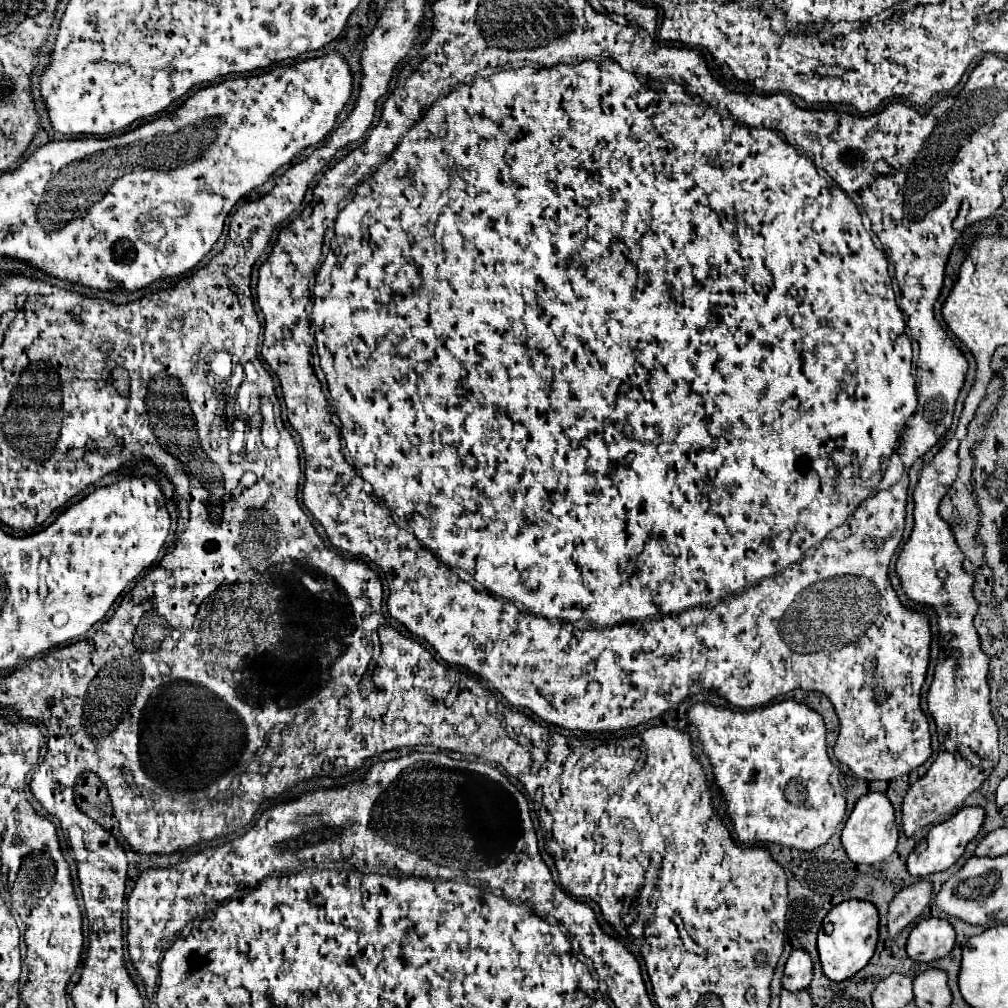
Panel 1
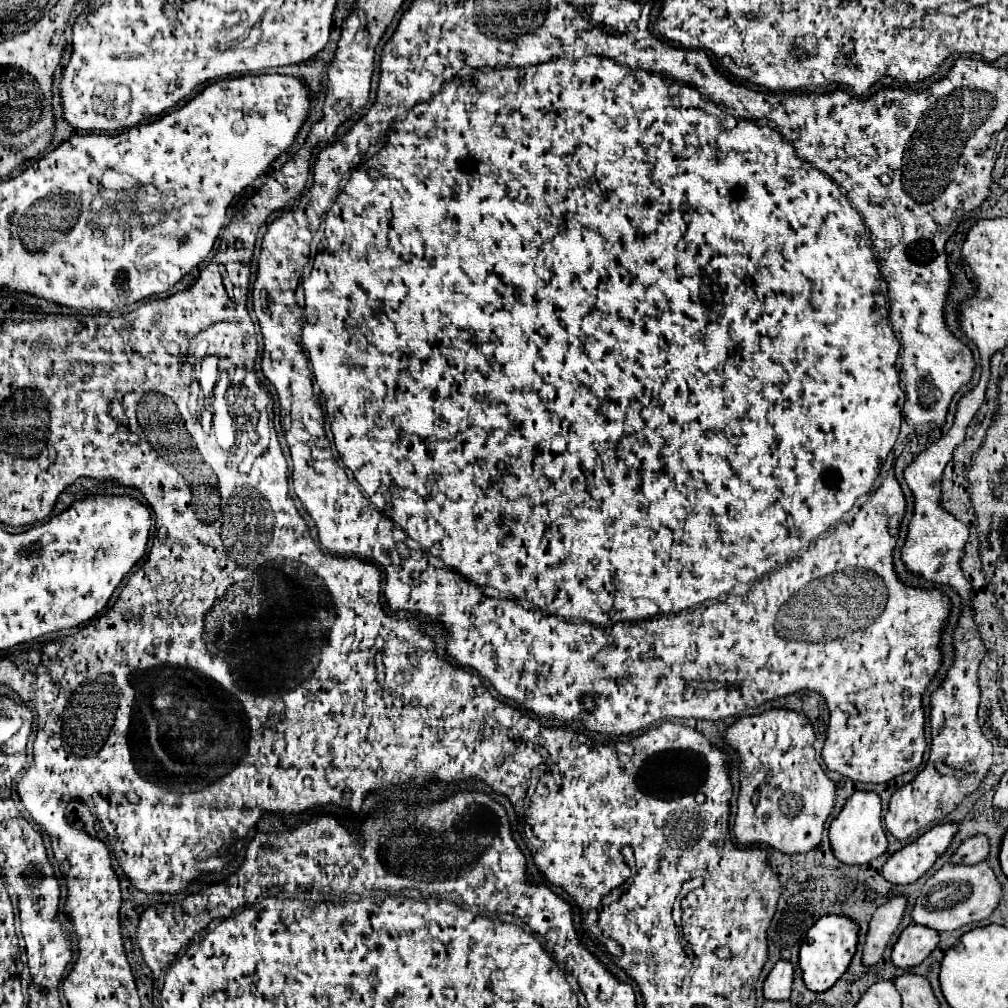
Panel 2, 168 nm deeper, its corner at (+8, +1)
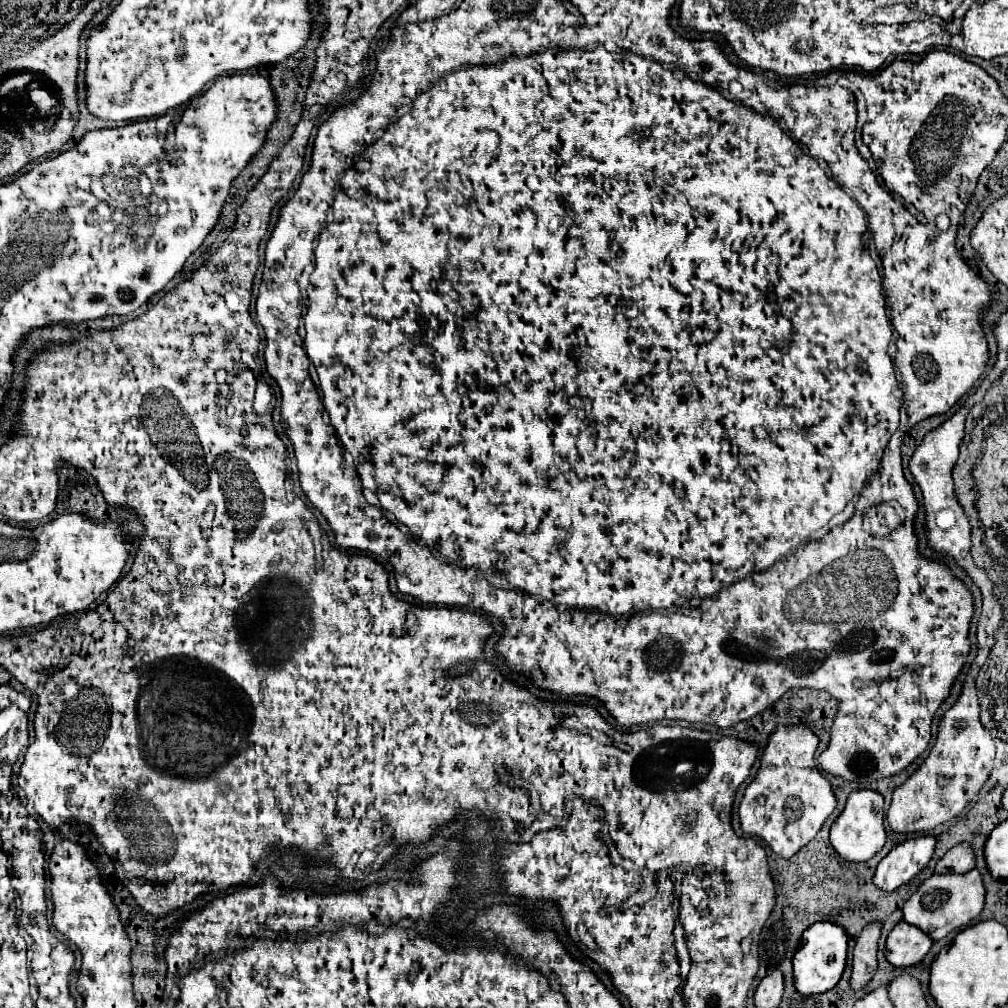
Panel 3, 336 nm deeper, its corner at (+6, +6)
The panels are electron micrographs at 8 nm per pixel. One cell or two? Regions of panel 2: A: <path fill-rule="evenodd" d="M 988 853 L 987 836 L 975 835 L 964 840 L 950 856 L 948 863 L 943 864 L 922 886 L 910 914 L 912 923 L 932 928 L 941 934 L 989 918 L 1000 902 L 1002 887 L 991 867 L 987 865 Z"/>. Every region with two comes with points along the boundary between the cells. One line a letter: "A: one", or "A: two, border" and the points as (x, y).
A: two, border (985, 860), (975, 864), (948, 863)

